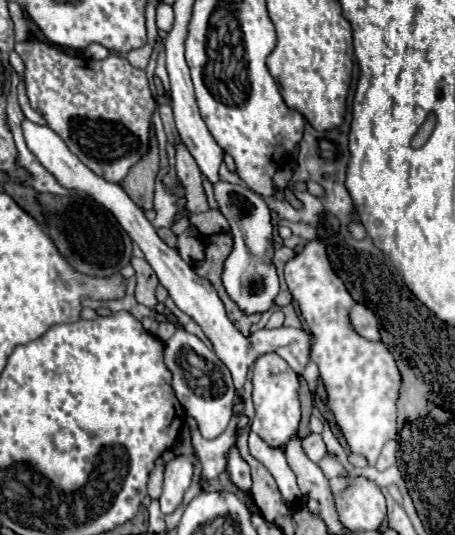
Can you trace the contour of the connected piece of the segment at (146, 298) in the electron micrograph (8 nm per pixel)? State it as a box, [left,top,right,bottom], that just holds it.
[130,257,158,309]

